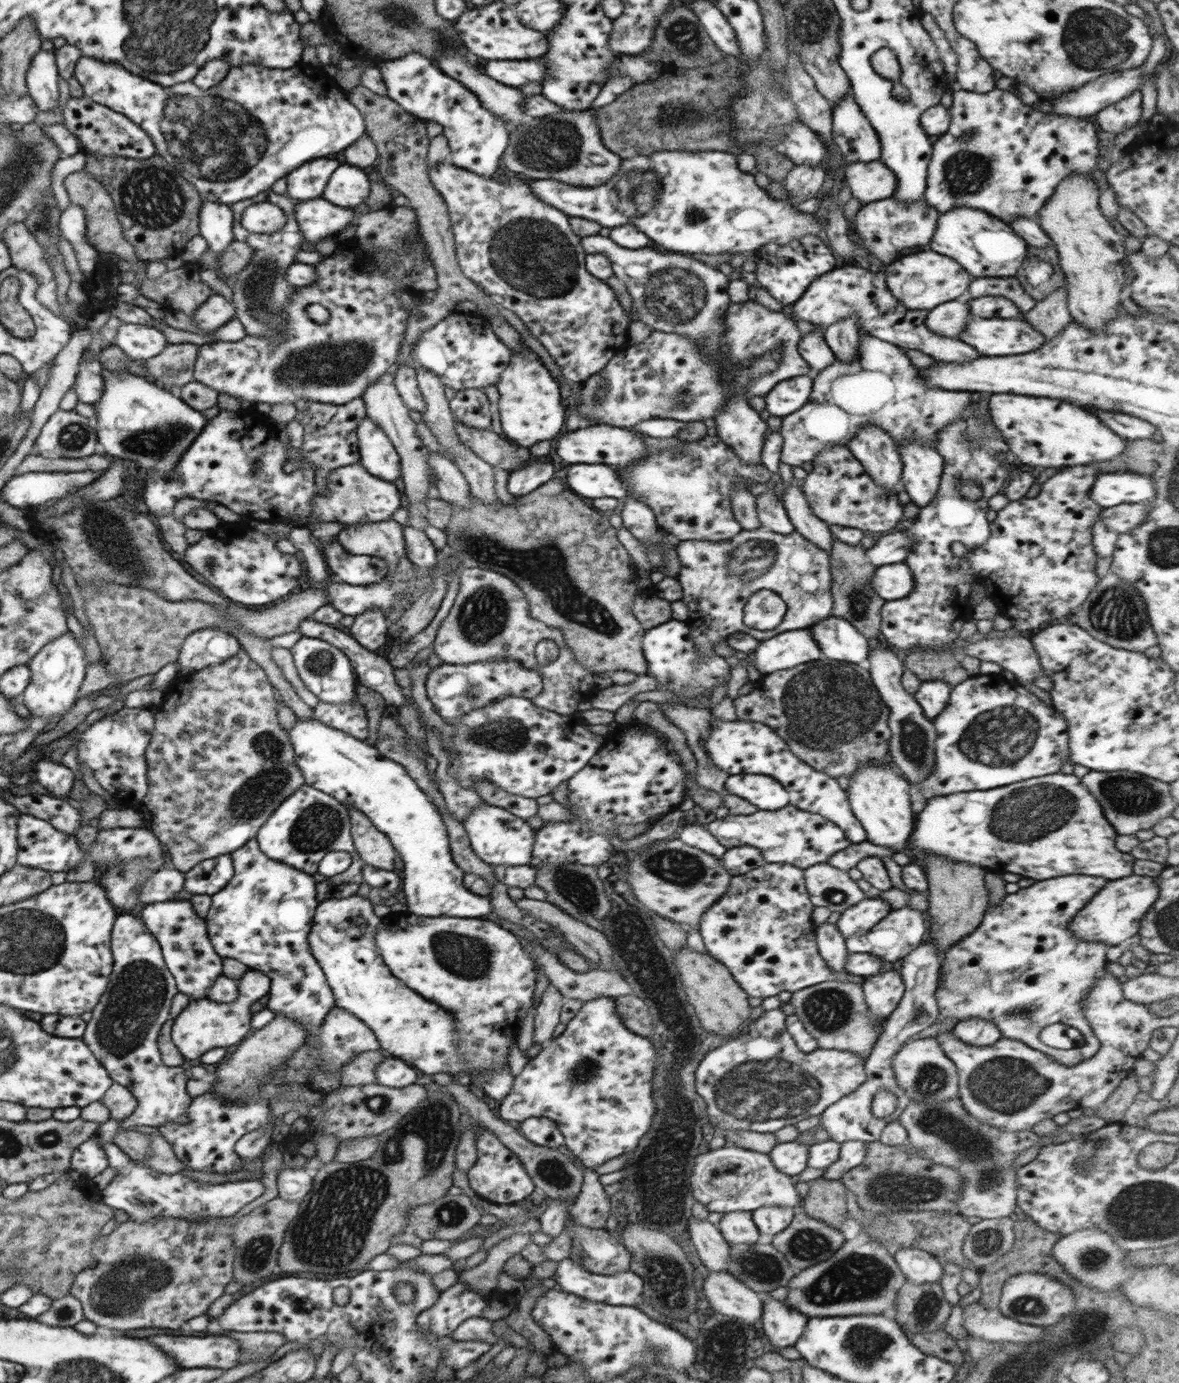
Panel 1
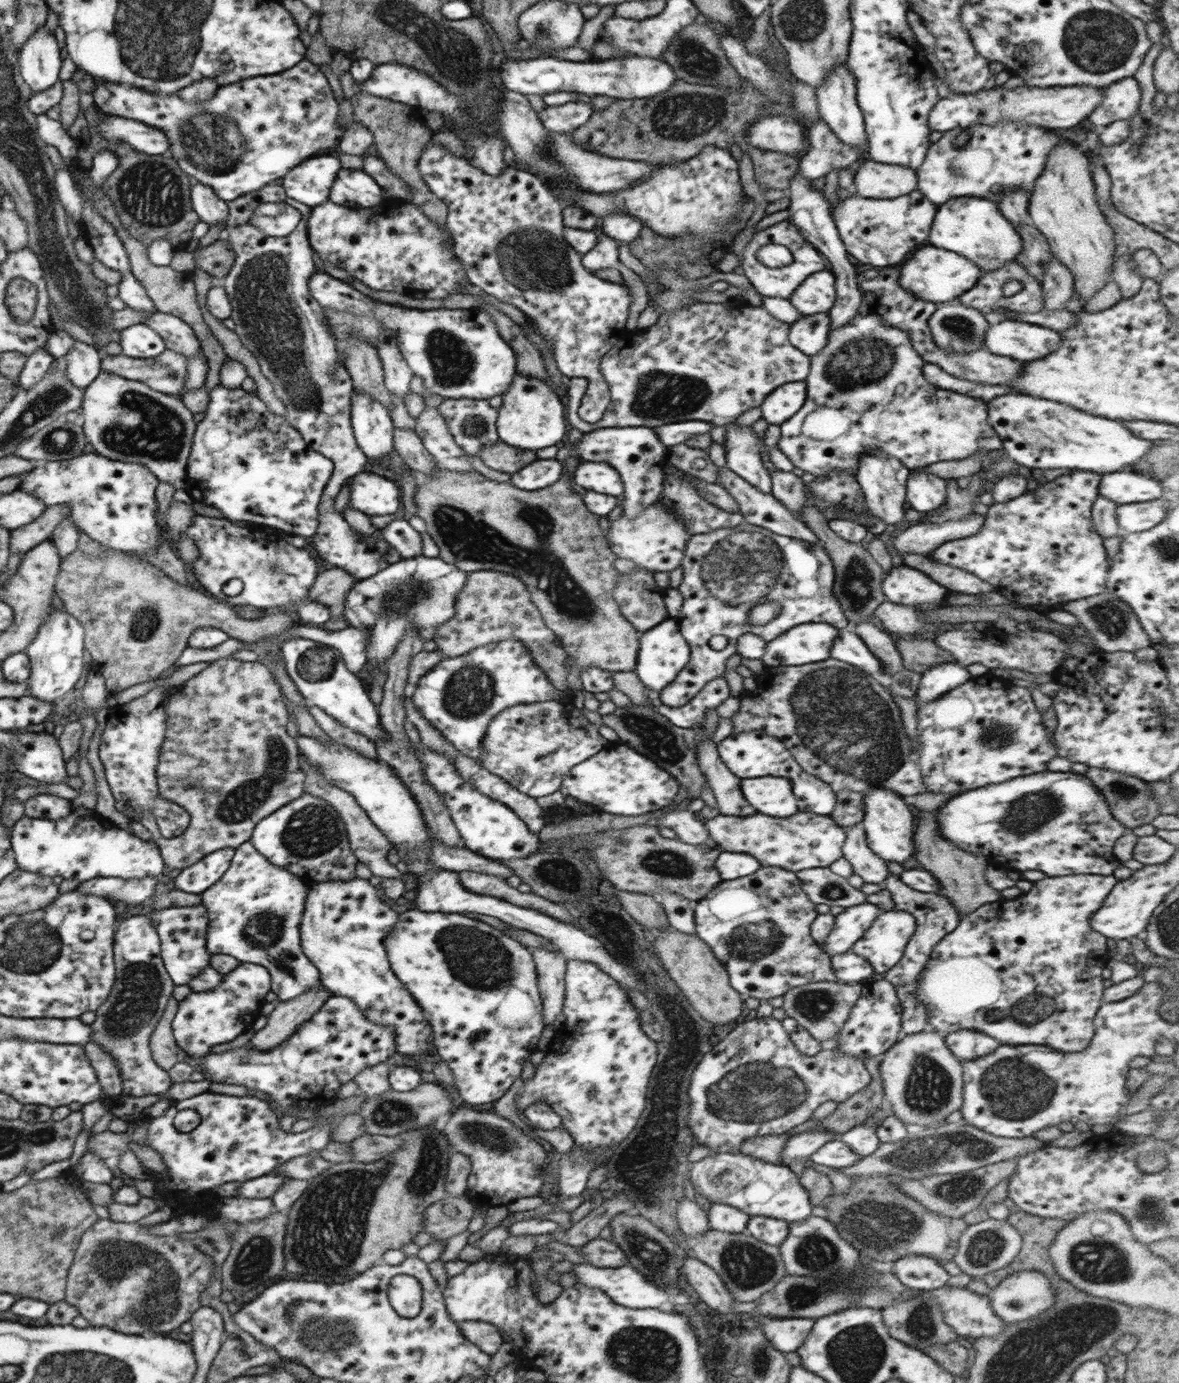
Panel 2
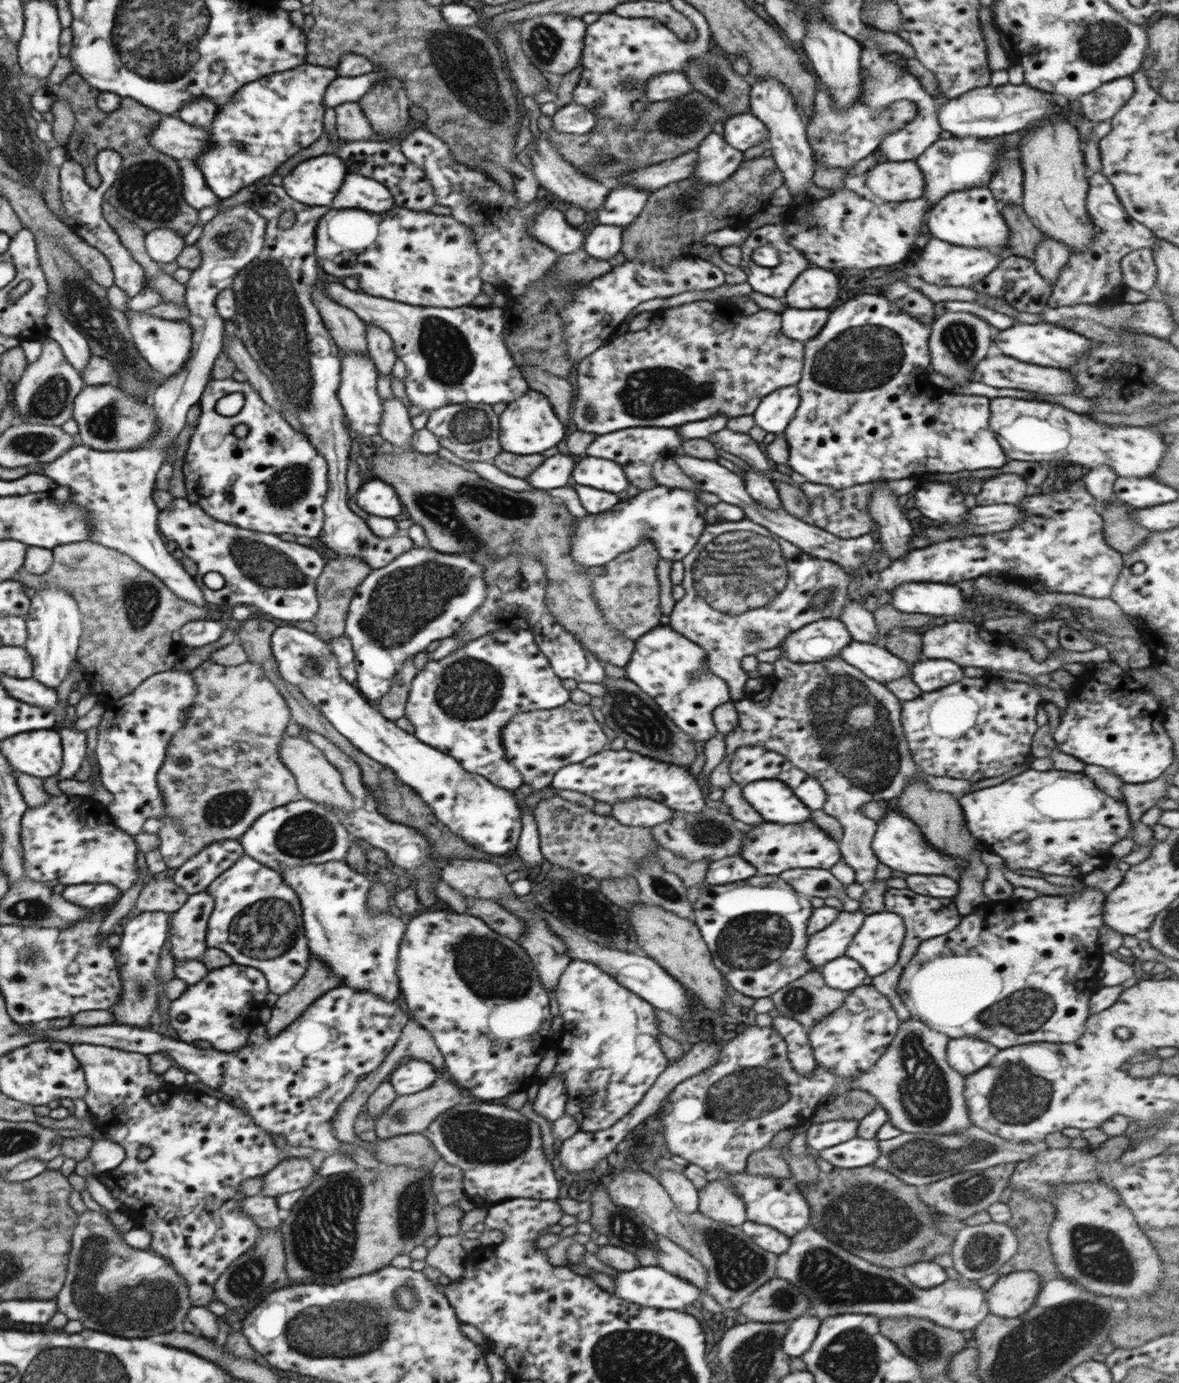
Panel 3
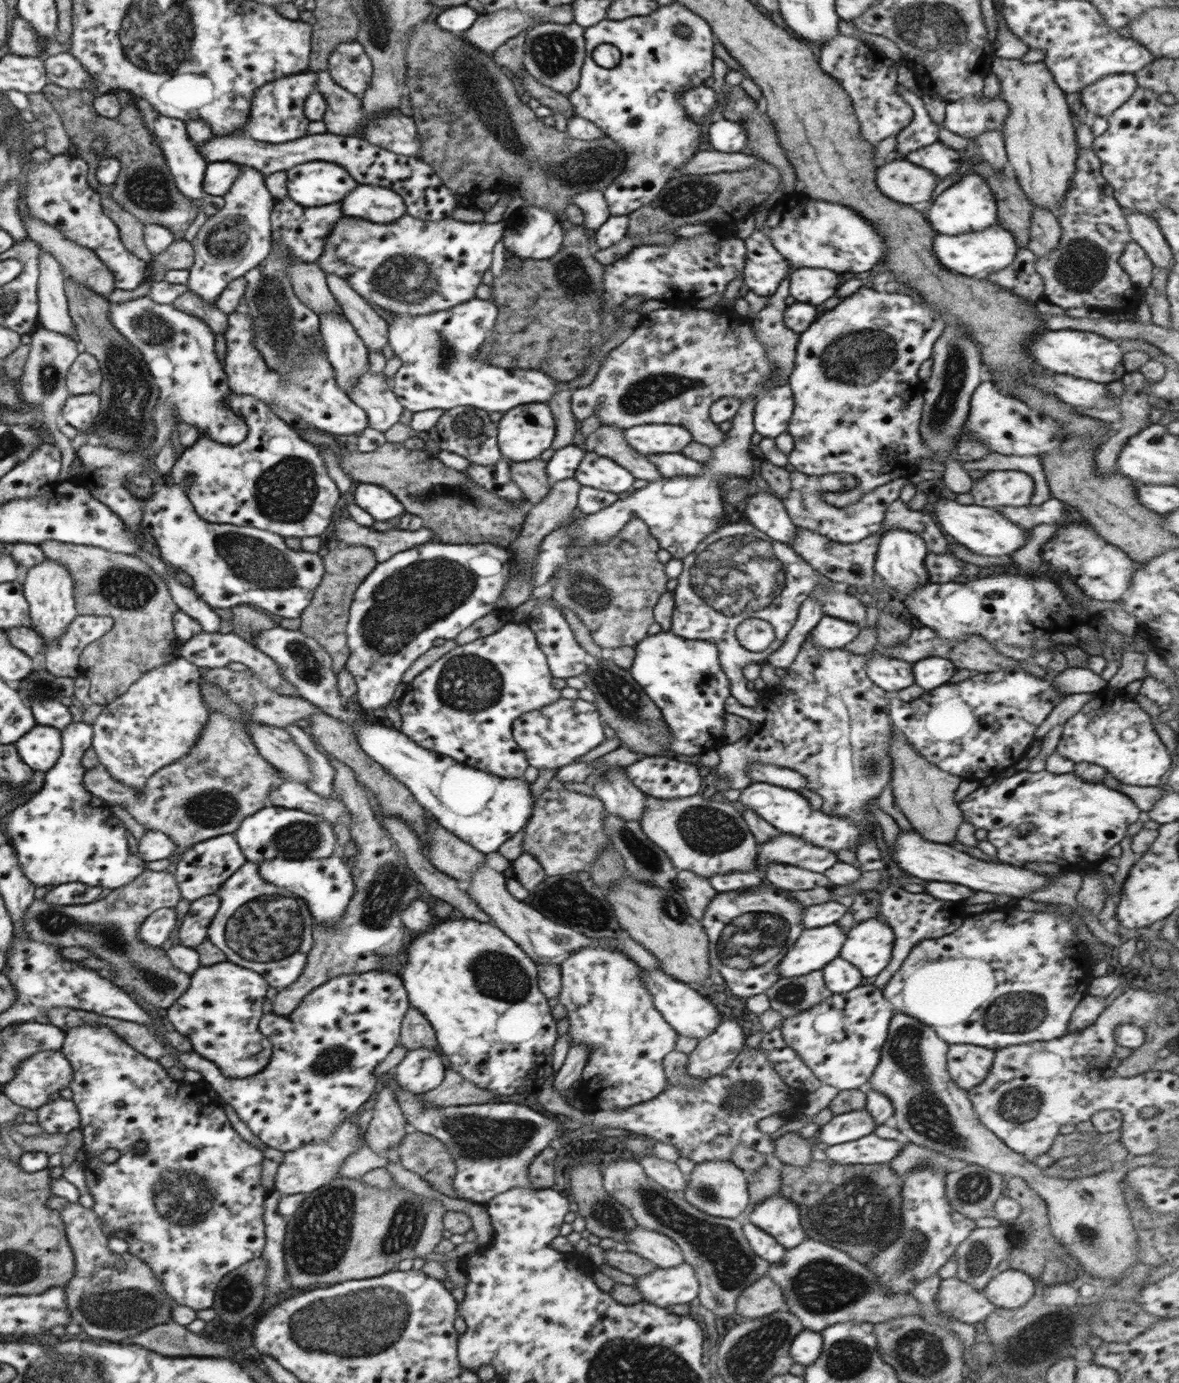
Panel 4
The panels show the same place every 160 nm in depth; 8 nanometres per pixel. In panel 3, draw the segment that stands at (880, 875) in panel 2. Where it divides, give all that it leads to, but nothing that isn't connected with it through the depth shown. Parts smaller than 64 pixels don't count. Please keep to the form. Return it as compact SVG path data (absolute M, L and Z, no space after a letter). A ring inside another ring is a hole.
M839 655L833 656L832 658L821 660L820 662L792 662L787 658L780 658L773 663L774 671L772 678L772 685L764 688L758 693L753 693L751 697L744 698L742 701L733 701L733 705L737 710L739 716L738 726L730 733L725 735L725 747L726 754L724 755L723 761L716 766L710 775L710 781L712 781L712 786L715 786L715 789L726 790L730 785L732 785L732 778L730 778L730 763L733 757L733 752L738 750L741 746L763 746L766 750L773 750L778 754L784 755L788 761L790 761L796 768L803 770L807 775L814 778L816 781L820 782L822 788L827 794L826 802L824 803L823 810L826 814L833 816L840 822L843 828L843 839L840 841L839 849L841 852L841 858L845 861L850 868L854 869L855 872L855 882L864 884L868 886L872 883L874 878L874 872L876 866L880 864L878 857L875 855L875 852L872 848L872 841L877 831L877 822L866 817L864 811L862 811L862 806L866 802L872 802L876 800L880 803L886 803L891 798L899 797L904 790L904 787L914 780L927 780L931 779L932 782L927 782L928 785L932 784L933 789L937 791L949 792L955 795L956 793L963 792L963 790L969 790L969 786L973 784L966 782L964 780L946 778L946 777L934 777L926 776L921 767L919 767L912 758L911 752L909 751L909 746L907 745L907 740L902 728L902 723L900 720L901 715L901 700L896 698L895 694L892 694L890 690L887 689L885 684L872 680L868 678L861 670L858 670L855 666L849 665L842 657Z

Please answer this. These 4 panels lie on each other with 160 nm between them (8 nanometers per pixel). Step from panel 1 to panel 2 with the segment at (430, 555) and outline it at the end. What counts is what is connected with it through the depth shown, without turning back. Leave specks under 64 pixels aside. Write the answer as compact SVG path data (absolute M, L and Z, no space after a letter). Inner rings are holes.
M401 516L382 528L384 541L400 552L402 559L422 555L422 534L416 532Z

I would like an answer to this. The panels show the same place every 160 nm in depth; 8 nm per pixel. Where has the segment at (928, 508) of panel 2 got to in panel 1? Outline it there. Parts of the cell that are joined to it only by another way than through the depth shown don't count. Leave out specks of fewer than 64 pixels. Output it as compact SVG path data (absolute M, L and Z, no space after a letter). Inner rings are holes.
M918 438L898 444L898 450L903 462L901 489L910 495L916 506L926 507L939 491L943 456L936 447L925 446Z

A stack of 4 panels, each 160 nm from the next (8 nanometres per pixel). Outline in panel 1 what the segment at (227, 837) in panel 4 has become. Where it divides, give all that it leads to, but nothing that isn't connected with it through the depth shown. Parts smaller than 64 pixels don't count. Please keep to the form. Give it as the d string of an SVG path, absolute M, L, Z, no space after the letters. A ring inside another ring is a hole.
M230 855L209 858L185 872L184 890L194 895L212 896L230 882L233 874L233 860Z

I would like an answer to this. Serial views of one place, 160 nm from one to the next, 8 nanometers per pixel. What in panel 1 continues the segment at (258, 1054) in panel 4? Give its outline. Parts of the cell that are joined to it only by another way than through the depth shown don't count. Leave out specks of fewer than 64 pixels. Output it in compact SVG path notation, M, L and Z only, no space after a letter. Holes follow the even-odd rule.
M249 968L238 981L238 989L238 998L234 1000L234 1003L220 1004L208 998L191 1000L188 1006L178 1014L171 1029L171 1038L184 1059L193 1061L194 1064L206 1052L214 1048L228 1049L240 1044L244 1038L248 1037L248 1032L252 1030L250 1007L260 998L269 995L271 980L264 972Z

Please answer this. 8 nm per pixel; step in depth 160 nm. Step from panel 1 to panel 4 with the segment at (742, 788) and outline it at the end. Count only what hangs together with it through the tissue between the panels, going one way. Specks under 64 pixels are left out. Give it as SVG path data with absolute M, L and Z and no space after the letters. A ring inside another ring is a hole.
M756 782L742 790L739 801L747 809L759 814L764 821L769 822L779 832L799 836L814 846L827 848L836 854L846 848L854 850L859 842L861 828L854 821L846 817L829 815L821 809L814 810L808 799L798 791L770 785L766 782Z

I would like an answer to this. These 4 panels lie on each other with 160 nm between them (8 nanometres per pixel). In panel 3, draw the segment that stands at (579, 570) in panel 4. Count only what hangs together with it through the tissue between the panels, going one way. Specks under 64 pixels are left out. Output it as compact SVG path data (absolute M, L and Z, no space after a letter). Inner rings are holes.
M642 540L640 546L619 555L616 560L608 562L608 564L604 564L600 568L602 574L594 574L592 572L591 586L593 587L591 589L593 598L595 598L599 609L603 611L603 617L606 619L606 622L610 622L616 628L616 631L620 631L624 637L628 636L628 639L636 642L644 634L658 626L660 617L663 615L659 609L660 585L656 574L660 556L656 546L652 542L648 542L648 540Z

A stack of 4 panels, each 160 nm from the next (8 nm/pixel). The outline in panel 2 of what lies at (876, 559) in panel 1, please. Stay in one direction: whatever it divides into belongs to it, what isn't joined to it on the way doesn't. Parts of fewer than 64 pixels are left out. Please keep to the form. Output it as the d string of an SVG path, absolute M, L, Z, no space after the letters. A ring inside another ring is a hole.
M976 513L964 516L962 520L942 524L920 522L918 525L894 531L891 541L901 558L902 554L910 552L924 555L946 542L977 534L984 522L984 516Z

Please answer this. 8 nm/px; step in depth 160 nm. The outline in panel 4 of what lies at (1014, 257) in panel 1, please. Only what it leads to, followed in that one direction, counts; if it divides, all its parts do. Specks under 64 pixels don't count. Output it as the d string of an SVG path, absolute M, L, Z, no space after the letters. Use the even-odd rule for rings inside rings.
M966 173L964 178L954 181L948 190L937 196L928 212L928 220L934 230L940 234L964 234L964 232L981 231L998 223L997 204L989 184L976 173Z

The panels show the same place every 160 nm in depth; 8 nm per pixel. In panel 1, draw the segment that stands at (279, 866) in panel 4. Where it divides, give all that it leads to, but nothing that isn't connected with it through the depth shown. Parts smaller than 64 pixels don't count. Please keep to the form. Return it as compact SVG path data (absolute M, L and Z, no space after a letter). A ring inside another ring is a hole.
M357 892L346 898L329 898L318 903L308 935L309 949L322 967L335 998L335 1007L364 1022L375 1034L380 1047L395 1058L428 1075L447 1072L467 1080L470 1074L472 1082L485 1094L498 1102L504 1100L515 1079L509 1065L503 1068L489 1066L483 1072L469 1070L466 1059L460 1055L460 1036L454 1017L438 1004L406 988L385 965L375 943L380 924L381 918L374 913L370 899Z

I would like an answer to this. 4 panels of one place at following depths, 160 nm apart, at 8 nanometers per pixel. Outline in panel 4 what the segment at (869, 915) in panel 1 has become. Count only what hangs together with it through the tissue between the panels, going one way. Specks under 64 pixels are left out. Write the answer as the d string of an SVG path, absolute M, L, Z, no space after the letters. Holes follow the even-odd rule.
M841 922L816 928L805 928L792 948L788 949L787 955L779 962L779 965L776 965L775 969L778 975L783 978L793 978L805 976L814 973L814 971L821 971L830 961L839 957L841 946L847 935L841 928Z

